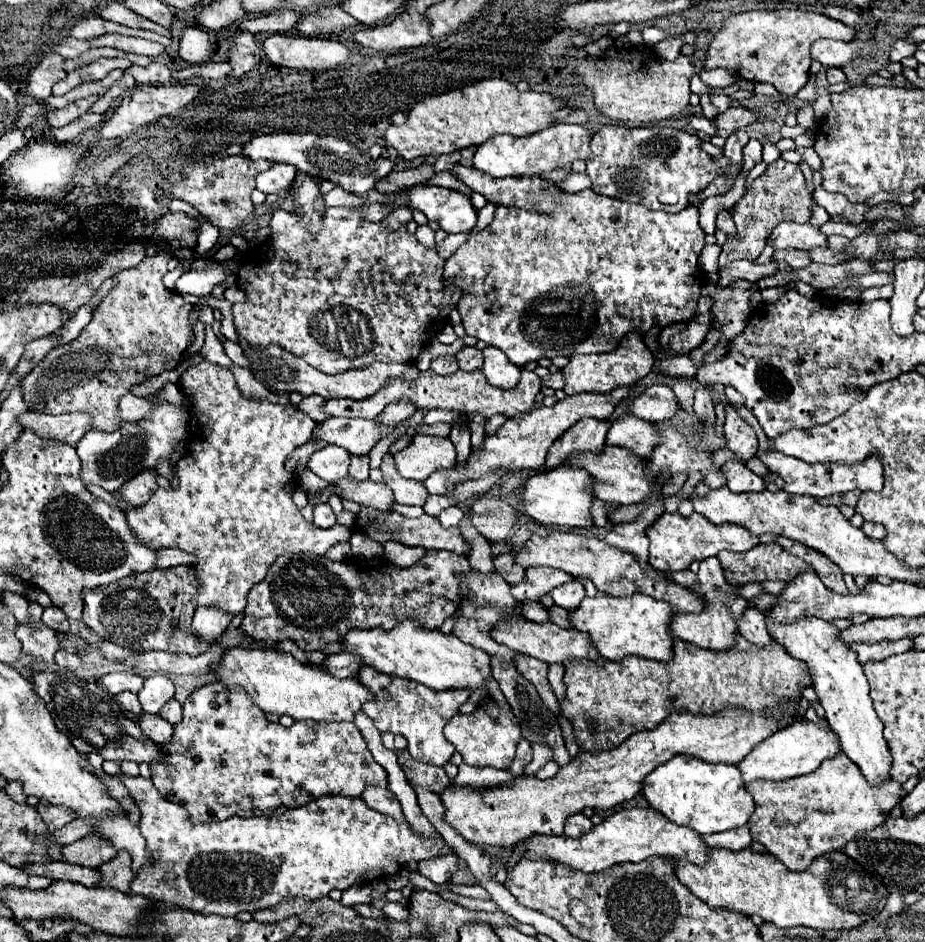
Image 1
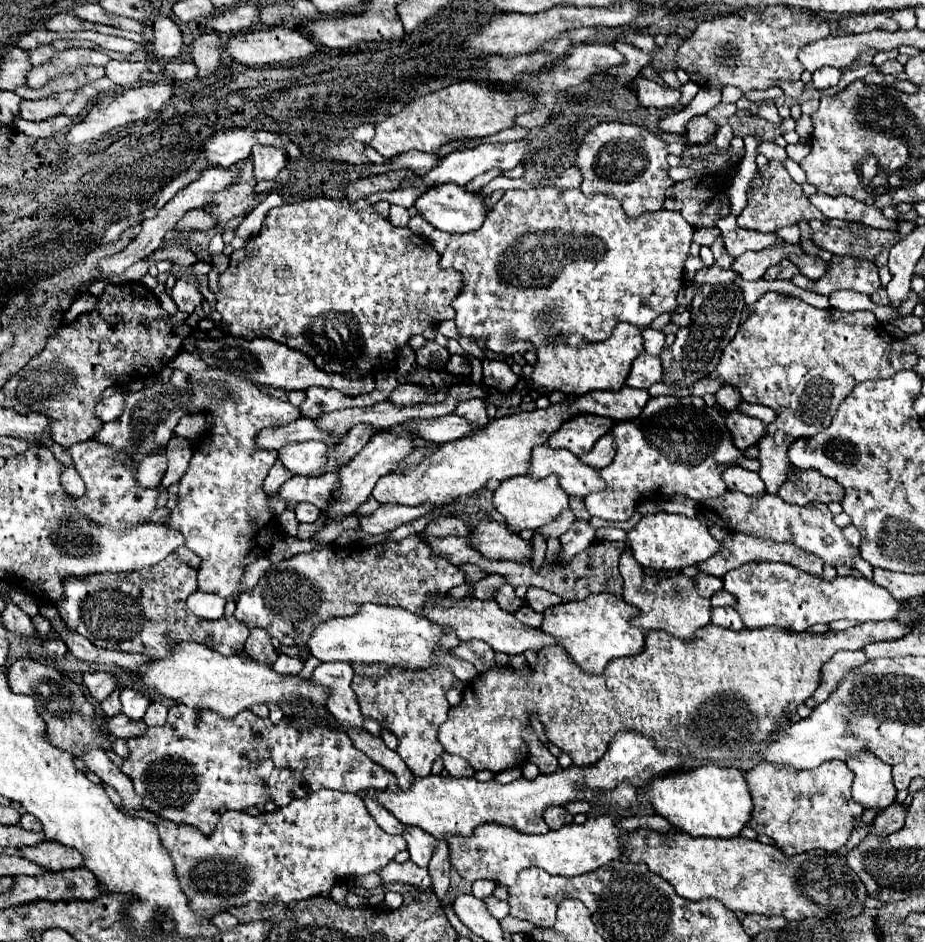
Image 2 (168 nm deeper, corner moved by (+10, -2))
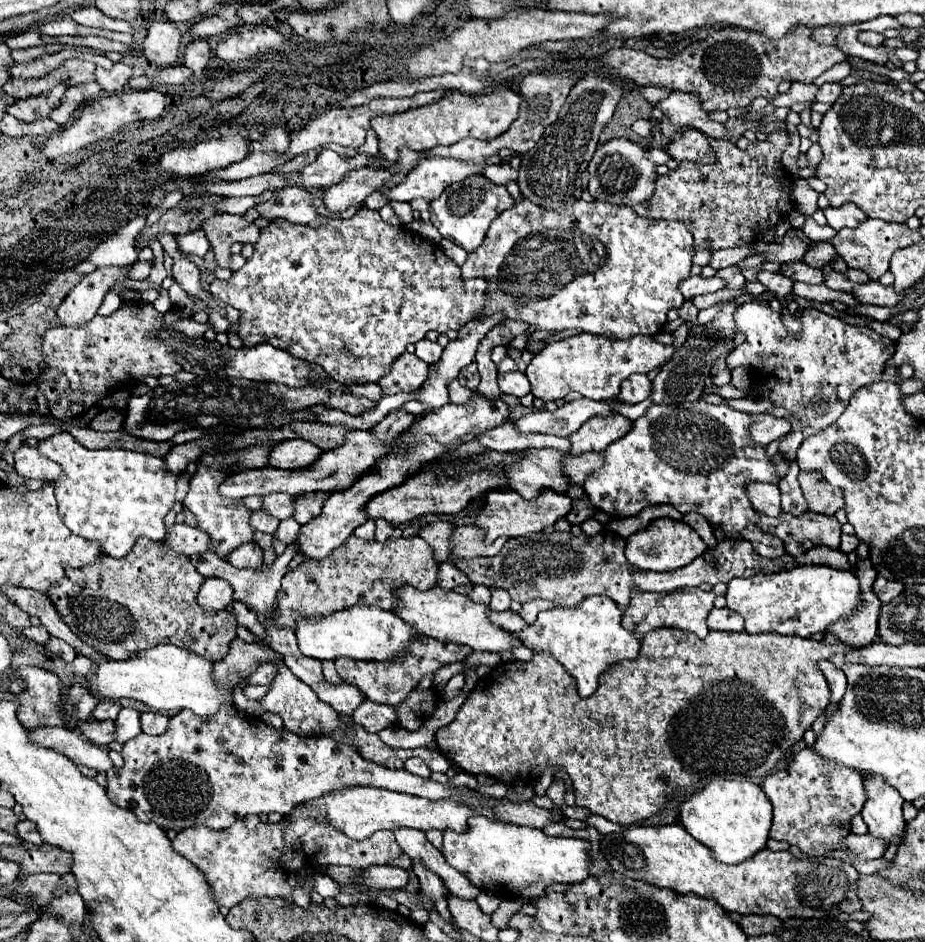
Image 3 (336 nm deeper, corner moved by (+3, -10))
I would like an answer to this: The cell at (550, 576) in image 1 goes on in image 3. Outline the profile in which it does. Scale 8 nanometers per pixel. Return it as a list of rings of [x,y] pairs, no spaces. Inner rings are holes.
[[[475,585],[469,593],[469,599],[473,599],[475,603],[489,603],[491,599],[491,589],[485,585]]]

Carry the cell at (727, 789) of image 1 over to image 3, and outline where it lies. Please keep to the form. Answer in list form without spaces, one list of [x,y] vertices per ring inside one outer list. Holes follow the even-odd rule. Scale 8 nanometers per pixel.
[[[715,779],[679,807],[679,821],[689,835],[717,853],[721,863],[733,865],[765,849],[771,829],[771,803],[755,783]]]

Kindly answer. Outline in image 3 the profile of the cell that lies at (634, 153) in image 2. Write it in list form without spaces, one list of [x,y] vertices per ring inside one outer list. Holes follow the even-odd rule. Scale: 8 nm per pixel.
[[[617,137],[617,139],[611,139],[611,141],[597,147],[597,151],[595,151],[595,155],[587,167],[587,171],[591,175],[587,189],[589,189],[591,197],[597,201],[633,207],[633,205],[645,203],[653,197],[655,181],[659,177],[655,167],[657,165],[647,157],[645,147],[641,147],[635,141]]]

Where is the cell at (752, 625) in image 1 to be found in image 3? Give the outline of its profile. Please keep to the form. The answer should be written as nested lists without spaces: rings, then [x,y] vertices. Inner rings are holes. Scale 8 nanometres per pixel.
[[[711,609],[707,617],[707,625],[711,629],[721,629],[721,631],[743,631],[743,619],[731,609]]]

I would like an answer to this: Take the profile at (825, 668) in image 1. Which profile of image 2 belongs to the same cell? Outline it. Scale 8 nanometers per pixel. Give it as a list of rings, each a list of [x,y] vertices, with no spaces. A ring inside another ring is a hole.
[[[862,753],[850,757],[848,761],[850,771],[854,773],[852,783],[852,799],[866,809],[884,811],[896,801],[896,787],[892,783],[890,765],[882,763],[876,755]]]

